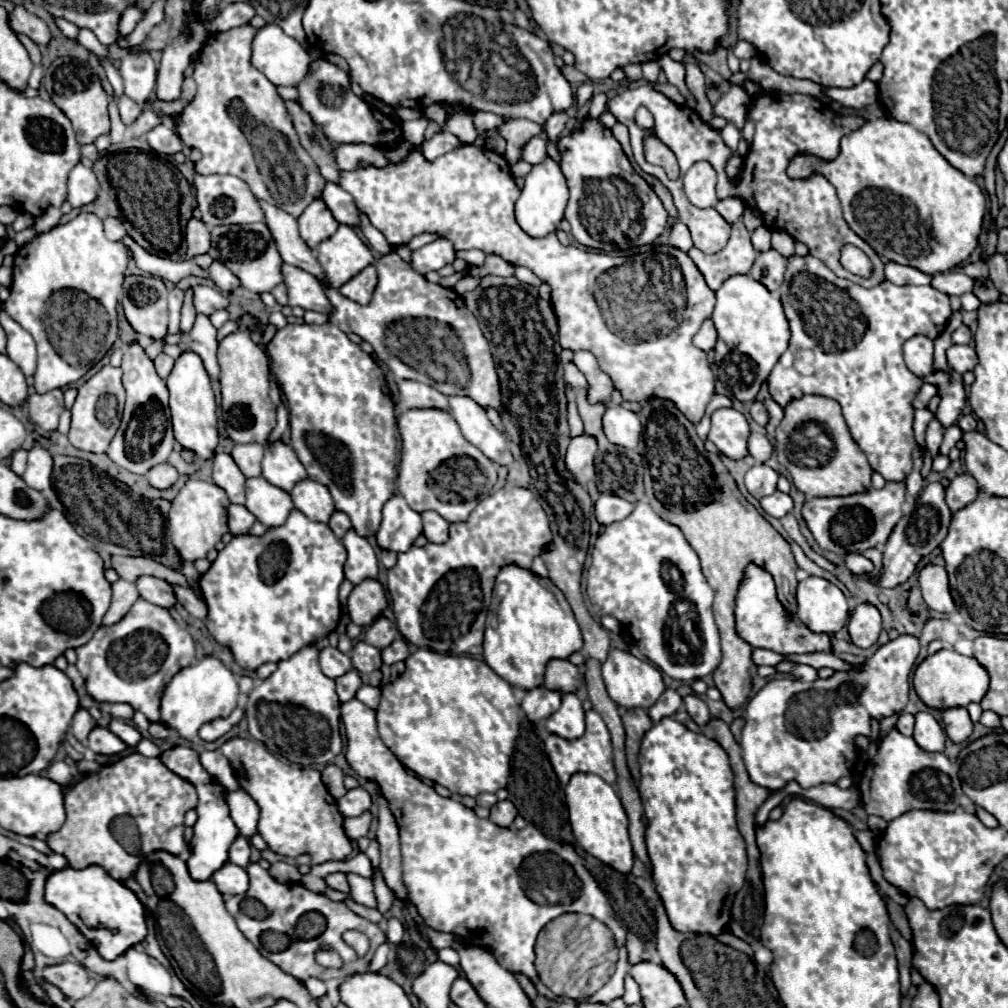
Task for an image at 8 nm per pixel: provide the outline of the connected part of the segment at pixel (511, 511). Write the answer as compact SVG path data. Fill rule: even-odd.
M504 487L484 497L466 521L450 525L450 539L446 543L426 543L424 547L412 545L408 551L398 553L396 565L388 569L388 591L400 633L406 641L436 649L438 653L480 655L484 623L490 609L490 595L500 567L510 563L516 563L524 569L532 567L532 559L548 547L548 541L552 541L548 517L530 489Z

